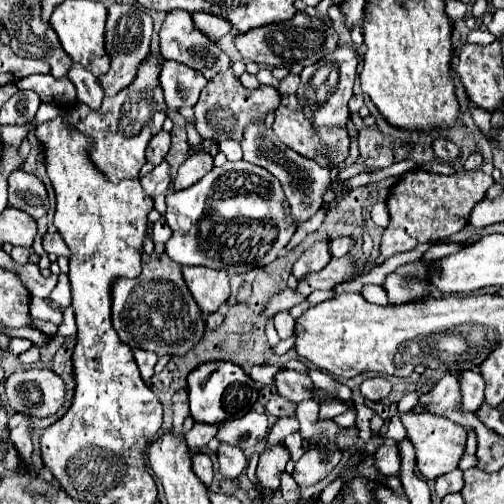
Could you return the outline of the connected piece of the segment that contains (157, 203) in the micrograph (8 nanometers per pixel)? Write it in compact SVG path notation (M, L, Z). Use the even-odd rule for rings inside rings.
M164 160L158 166L154 166L154 170L150 174L142 176L140 182L142 182L144 192L154 200L154 208L160 214L164 214L164 210L166 210L164 198L166 198L168 188L170 188L170 166L168 166L168 162Z

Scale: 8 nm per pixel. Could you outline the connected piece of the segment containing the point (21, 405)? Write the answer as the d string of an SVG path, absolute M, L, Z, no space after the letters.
M18 370L6 380L8 404L32 418L56 414L66 402L66 384L52 370Z

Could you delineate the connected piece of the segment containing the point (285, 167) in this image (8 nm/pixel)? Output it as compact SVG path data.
M252 120L246 128L244 128L244 134L242 134L242 140L240 140L240 146L244 150L244 160L250 162L250 164L256 164L256 166L262 166L266 168L270 174L274 174L280 184L282 184L282 190L290 202L290 210L292 210L292 216L300 222L308 220L310 216L314 216L320 206L322 206L322 194L324 190L328 188L330 180L332 180L332 166L316 166L316 162L312 160L306 160L302 158L300 154L296 154L294 150L290 150L288 146L284 146L274 130L270 126L266 126L264 122L258 122L258 120Z

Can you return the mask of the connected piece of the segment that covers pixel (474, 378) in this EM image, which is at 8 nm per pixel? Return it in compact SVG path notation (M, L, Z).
M466 370L460 374L462 384L462 406L468 412L476 412L484 402L484 380L478 372Z

